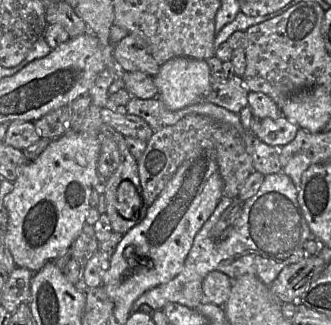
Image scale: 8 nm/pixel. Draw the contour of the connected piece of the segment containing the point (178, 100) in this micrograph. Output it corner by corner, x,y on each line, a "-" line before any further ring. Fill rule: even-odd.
188,57
169,59
153,77
157,97
171,111
205,102
212,88
210,74
205,60

